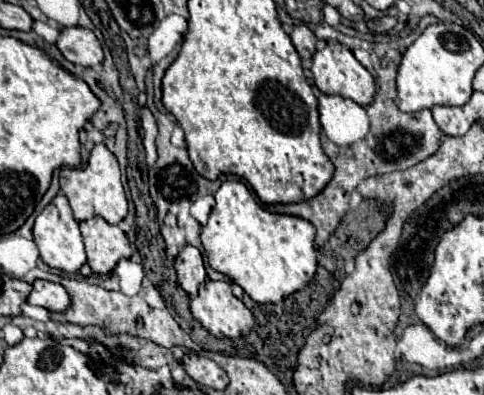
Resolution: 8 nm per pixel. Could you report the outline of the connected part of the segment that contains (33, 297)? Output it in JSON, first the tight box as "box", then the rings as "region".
{"box":[28,280,70,312],"region":[[[36,280],[32,286],[34,288],[28,296],[28,304],[42,306],[50,312],[64,312],[70,306],[70,296],[68,296],[68,292],[64,290],[62,284]]]}

